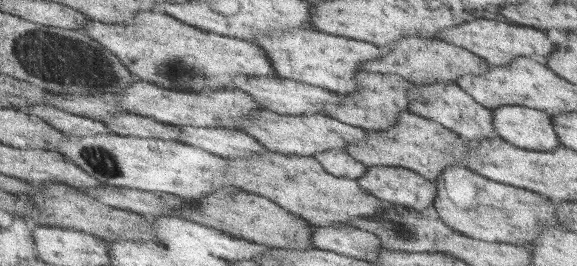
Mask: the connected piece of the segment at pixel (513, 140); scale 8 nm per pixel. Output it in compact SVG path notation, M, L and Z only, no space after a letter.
M518 105L492 109L493 128L498 137L525 150L552 151L561 145L546 112Z

